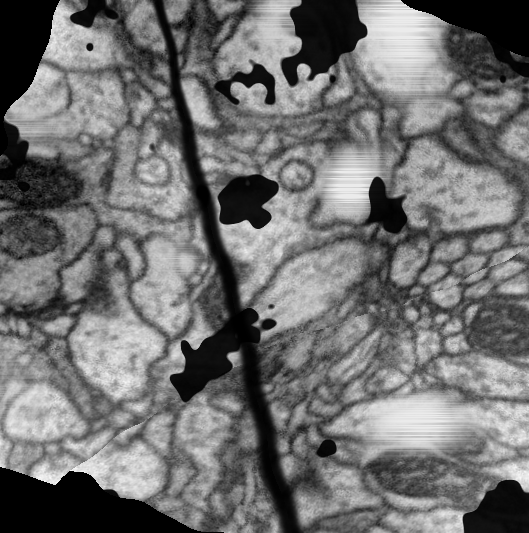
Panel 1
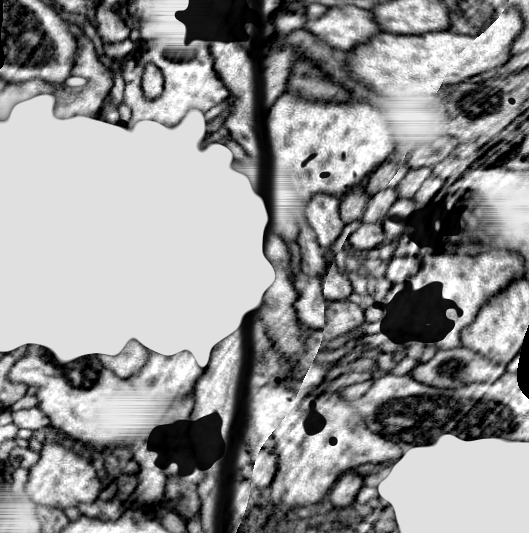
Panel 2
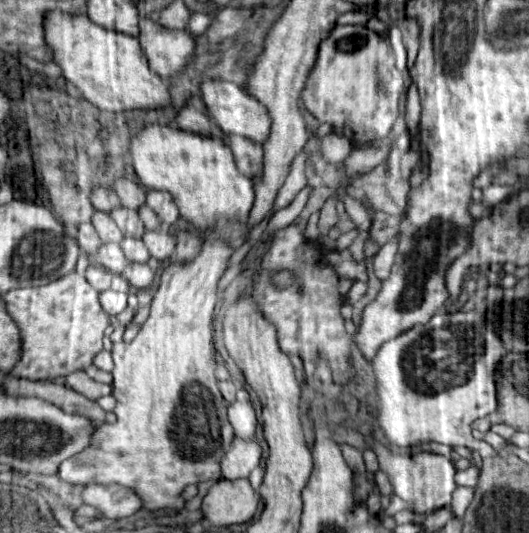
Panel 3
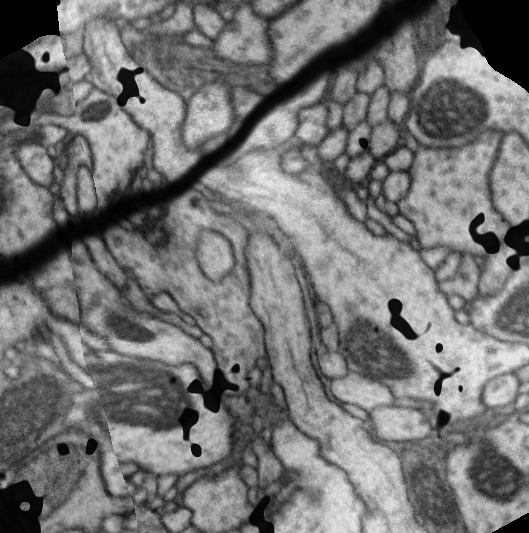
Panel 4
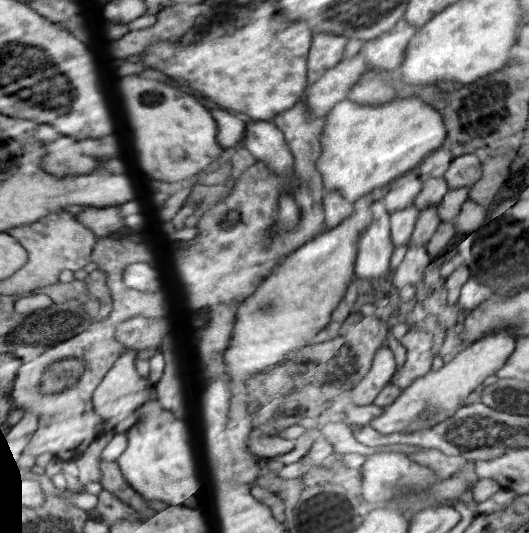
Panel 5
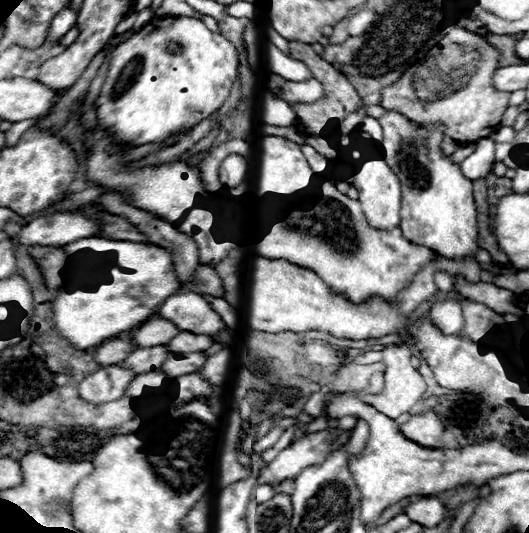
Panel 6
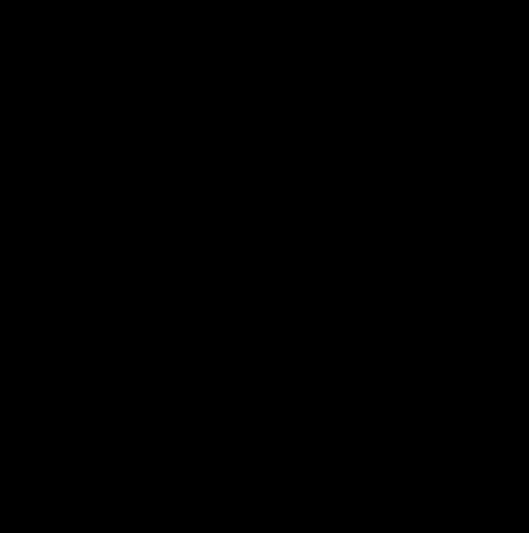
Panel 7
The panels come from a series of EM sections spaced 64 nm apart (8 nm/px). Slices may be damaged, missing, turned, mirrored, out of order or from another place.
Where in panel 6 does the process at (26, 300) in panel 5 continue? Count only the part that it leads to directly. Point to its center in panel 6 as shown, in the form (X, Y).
(360, 22)

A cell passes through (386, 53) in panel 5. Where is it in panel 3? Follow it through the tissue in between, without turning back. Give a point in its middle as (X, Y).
(165, 51)

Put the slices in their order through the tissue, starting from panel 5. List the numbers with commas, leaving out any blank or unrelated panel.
5, 1, 6, 2, 4, 3

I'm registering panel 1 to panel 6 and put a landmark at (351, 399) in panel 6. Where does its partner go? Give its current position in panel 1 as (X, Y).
(306, 406)

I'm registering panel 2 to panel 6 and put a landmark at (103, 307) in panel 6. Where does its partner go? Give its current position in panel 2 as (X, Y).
(353, 144)

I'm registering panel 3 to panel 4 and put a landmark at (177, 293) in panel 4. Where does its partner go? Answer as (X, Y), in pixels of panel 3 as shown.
(346, 288)

